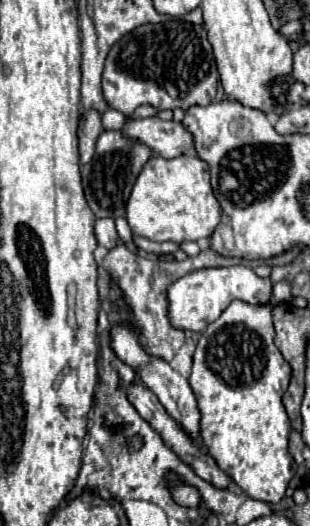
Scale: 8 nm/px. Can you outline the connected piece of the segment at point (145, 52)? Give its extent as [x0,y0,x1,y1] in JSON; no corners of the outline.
[103,19,219,115]

